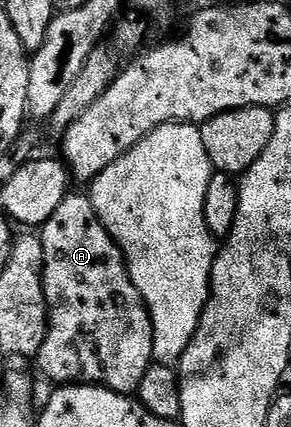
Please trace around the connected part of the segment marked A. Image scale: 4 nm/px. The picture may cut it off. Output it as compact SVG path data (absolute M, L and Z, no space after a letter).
M68 193L57 212L41 228L43 240L43 291L47 305L47 335L37 365L51 384L108 386L119 394L134 395L152 366L155 353L151 314L139 290L131 283L123 249L101 224L86 193Z

